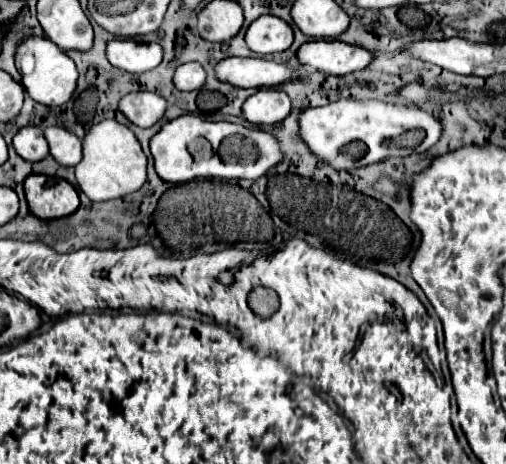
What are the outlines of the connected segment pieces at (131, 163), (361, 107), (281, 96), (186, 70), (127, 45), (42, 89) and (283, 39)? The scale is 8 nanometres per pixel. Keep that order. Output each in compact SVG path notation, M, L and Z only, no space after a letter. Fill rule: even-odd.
M114 119L92 125L82 139L82 161L76 165L76 181L90 201L110 201L138 191L146 181L146 155L134 133Z
M340 99L340 101L334 101L326 107L306 109L300 113L298 123L300 123L300 139L308 145L308 149L314 153L314 157L318 161L330 165L336 171L366 167L366 165L380 163L380 161L390 159L390 157L406 157L412 153L424 153L440 139L440 131L442 131L438 125L438 119L434 119L430 113L426 113L418 107L392 105L392 103L384 103L384 101L376 101L376 99L372 99L372 101ZM410 129L424 129L426 131L426 139L422 141L422 145L418 145L416 149L400 149L400 147L390 145L392 139L398 139L400 135L404 135ZM352 141L362 141L368 147L366 155L362 159L358 159L356 163L352 163L348 157L340 155L340 147L344 147Z
M260 89L242 105L242 115L252 125L276 125L292 113L290 99L284 91Z
M198 63L180 65L176 69L174 77L172 77L172 81L174 81L178 91L196 91L196 89L202 89L204 79L206 79L206 73L204 73L204 69Z
M112 39L106 47L108 61L128 73L144 73L160 65L162 47L158 43L136 43L132 39Z
M30 35L30 37L24 37L18 47L16 47L16 67L18 71L22 73L22 83L28 91L28 95L42 103L42 105L50 105L50 107L56 107L56 105L62 105L66 103L74 89L76 89L76 79L78 79L78 71L76 71L76 65L74 61L56 45L52 43L48 37L44 35Z
M258 17L246 31L246 45L258 55L272 55L286 51L294 41L292 29L278 17Z

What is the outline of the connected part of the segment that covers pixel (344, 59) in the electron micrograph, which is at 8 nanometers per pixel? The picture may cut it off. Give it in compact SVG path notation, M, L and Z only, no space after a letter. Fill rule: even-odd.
M310 41L298 49L298 61L326 77L344 77L368 67L370 53L342 41Z

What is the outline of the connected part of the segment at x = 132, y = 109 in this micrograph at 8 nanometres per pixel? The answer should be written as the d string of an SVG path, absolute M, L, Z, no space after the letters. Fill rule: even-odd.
M150 91L128 93L120 101L122 115L138 127L152 127L164 115L164 109L166 109L166 101Z

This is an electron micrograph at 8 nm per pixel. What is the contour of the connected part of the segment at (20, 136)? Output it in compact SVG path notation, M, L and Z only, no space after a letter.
M22 127L12 141L16 153L26 161L42 161L48 155L48 143L40 127Z

